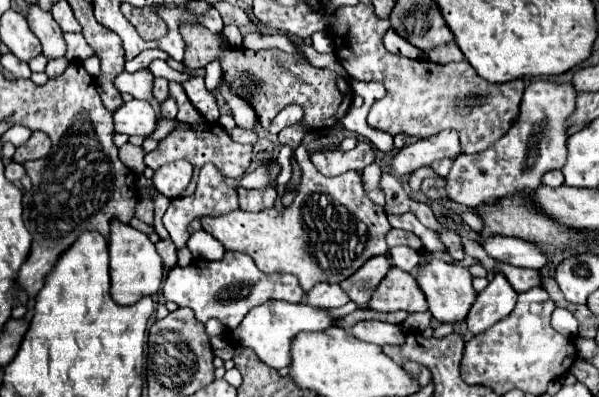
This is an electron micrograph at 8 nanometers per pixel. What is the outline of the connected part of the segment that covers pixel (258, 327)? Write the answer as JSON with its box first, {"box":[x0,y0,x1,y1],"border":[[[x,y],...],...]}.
{"box":[230,301,334,369],"border":[[[266,301],[246,313],[240,325],[230,333],[232,347],[252,349],[262,363],[272,369],[282,369],[290,361],[290,339],[300,331],[320,331],[332,327],[334,319],[324,313],[324,309],[310,307],[306,303],[288,303],[288,301]]]}

